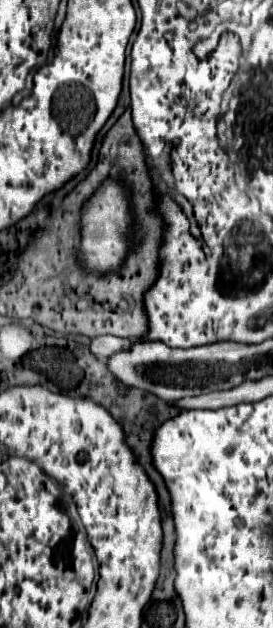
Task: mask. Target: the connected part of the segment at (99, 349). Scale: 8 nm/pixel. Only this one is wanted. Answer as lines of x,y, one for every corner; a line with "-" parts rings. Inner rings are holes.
100,336
90,342
90,352
96,358
106,358
106,356
110,356
110,352
116,352
122,346
128,348
130,340
122,340
122,338
114,338
114,336

